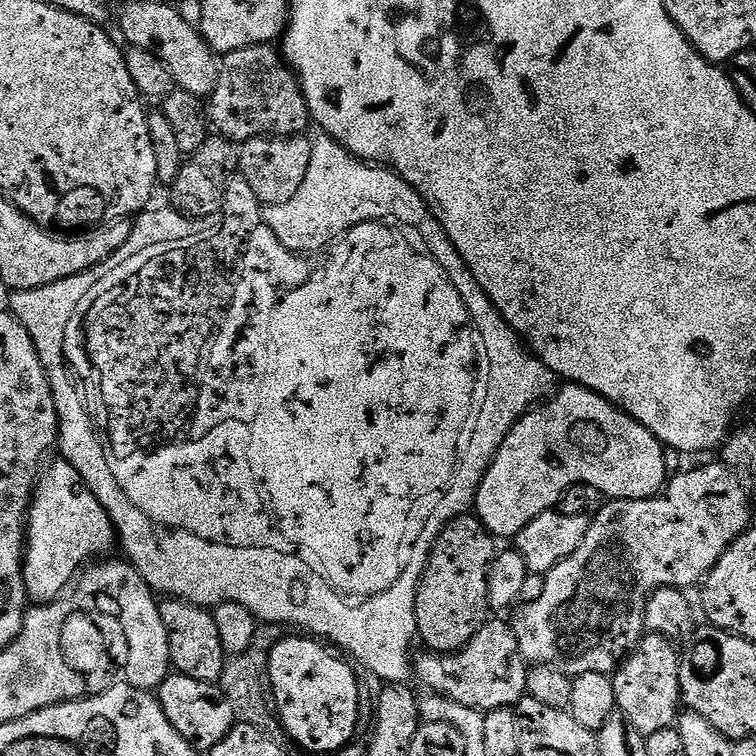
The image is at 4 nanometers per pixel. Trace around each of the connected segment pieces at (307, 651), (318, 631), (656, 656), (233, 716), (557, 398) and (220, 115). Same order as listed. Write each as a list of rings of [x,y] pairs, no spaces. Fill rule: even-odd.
[[[304,634],[292,635],[296,636],[277,639],[268,654],[272,697],[276,699],[283,731],[289,732],[308,752],[339,753],[353,743],[355,736],[352,735],[360,724],[357,669],[319,639]]]
[[[63,424],[60,444],[62,448],[64,446],[63,459],[67,460],[70,466],[74,466],[74,470],[78,470],[78,474],[86,482],[86,486],[92,491],[94,498],[98,498],[98,502],[102,502],[106,514],[115,525],[119,545],[122,548],[124,546],[124,552],[128,555],[127,563],[135,568],[141,581],[147,584],[153,593],[164,598],[185,600],[209,610],[215,610],[221,604],[241,604],[246,606],[246,610],[253,612],[257,621],[264,623],[265,620],[268,623],[265,625],[293,624],[296,627],[293,629],[303,630],[316,638],[323,638],[329,645],[335,646],[341,653],[345,652],[344,654],[349,657],[358,654],[362,650],[362,644],[384,644],[386,646],[390,640],[406,640],[413,645],[417,643],[416,599],[420,589],[420,580],[424,577],[424,567],[428,564],[427,551],[416,551],[410,566],[406,566],[402,578],[398,578],[398,582],[394,582],[394,586],[389,592],[372,596],[357,606],[341,596],[334,587],[333,581],[313,565],[307,564],[301,556],[282,554],[278,550],[264,550],[254,555],[253,549],[250,548],[232,548],[228,544],[215,544],[209,540],[203,540],[201,536],[174,534],[173,529],[158,527],[155,520],[152,520],[142,510],[138,510],[138,506],[134,506],[134,502],[130,502],[126,490],[120,488],[118,478],[112,469],[112,461],[109,459],[109,449],[98,430],[90,430],[90,426],[86,426],[86,424]]]
[[[657,634],[645,635],[636,651],[616,669],[611,677],[614,686],[614,698],[619,715],[634,726],[644,737],[650,737],[658,734],[658,730],[666,730],[677,723],[678,717],[682,712],[682,701],[680,698],[680,662],[681,653],[676,653],[677,645],[667,637]]]
[[[169,674],[160,684],[158,699],[174,730],[178,730],[178,734],[197,750],[218,746],[238,723],[236,708],[223,687],[207,684],[198,678]]]
[[[565,383],[551,399],[533,408],[531,412],[524,415],[524,417],[512,427],[510,434],[506,438],[506,442],[502,442],[498,454],[492,459],[491,466],[488,467],[488,472],[482,478],[480,489],[476,495],[474,512],[493,537],[501,538],[500,536],[508,536],[508,538],[515,538],[522,529],[526,526],[530,526],[530,522],[534,522],[534,518],[538,518],[538,514],[553,511],[553,509],[559,505],[560,499],[566,494],[566,490],[570,490],[575,484],[590,486],[601,497],[608,496],[604,498],[607,498],[609,501],[650,500],[653,496],[659,496],[665,491],[666,481],[670,476],[668,464],[664,461],[664,455],[666,455],[666,449],[664,445],[660,443],[659,438],[657,436],[649,437],[646,426],[642,426],[634,417],[628,415],[627,412],[620,411],[615,404],[612,404],[606,398],[602,398],[598,393],[591,392],[588,388],[582,388],[579,384]]]
[[[259,44],[223,57],[221,80],[210,98],[210,120],[223,139],[243,146],[259,136],[290,137],[307,133],[310,125],[308,100],[295,71],[274,49]]]

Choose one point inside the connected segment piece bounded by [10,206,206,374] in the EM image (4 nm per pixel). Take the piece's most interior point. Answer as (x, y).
(46, 312)

